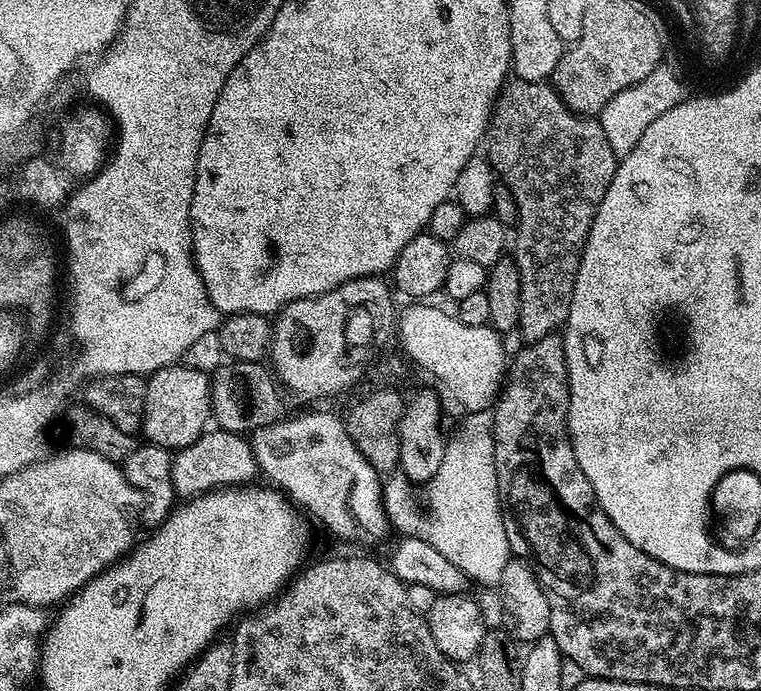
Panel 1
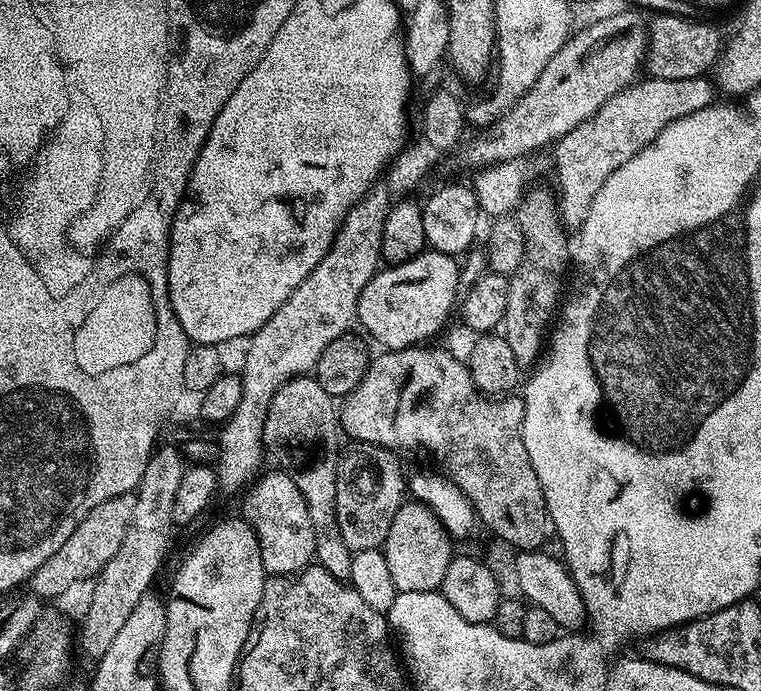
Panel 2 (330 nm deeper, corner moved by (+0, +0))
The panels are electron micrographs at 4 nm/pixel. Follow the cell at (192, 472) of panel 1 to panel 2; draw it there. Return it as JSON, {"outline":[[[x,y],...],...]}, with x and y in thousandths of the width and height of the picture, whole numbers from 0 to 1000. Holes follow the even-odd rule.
{"outline":[[[373,680],[363,682],[368,683],[348,682],[325,708],[327,712],[323,751],[335,767],[342,786],[348,829],[353,835],[386,834],[411,815],[415,803],[413,761],[402,738],[402,721],[397,721],[397,709],[392,709],[384,687]]]}

